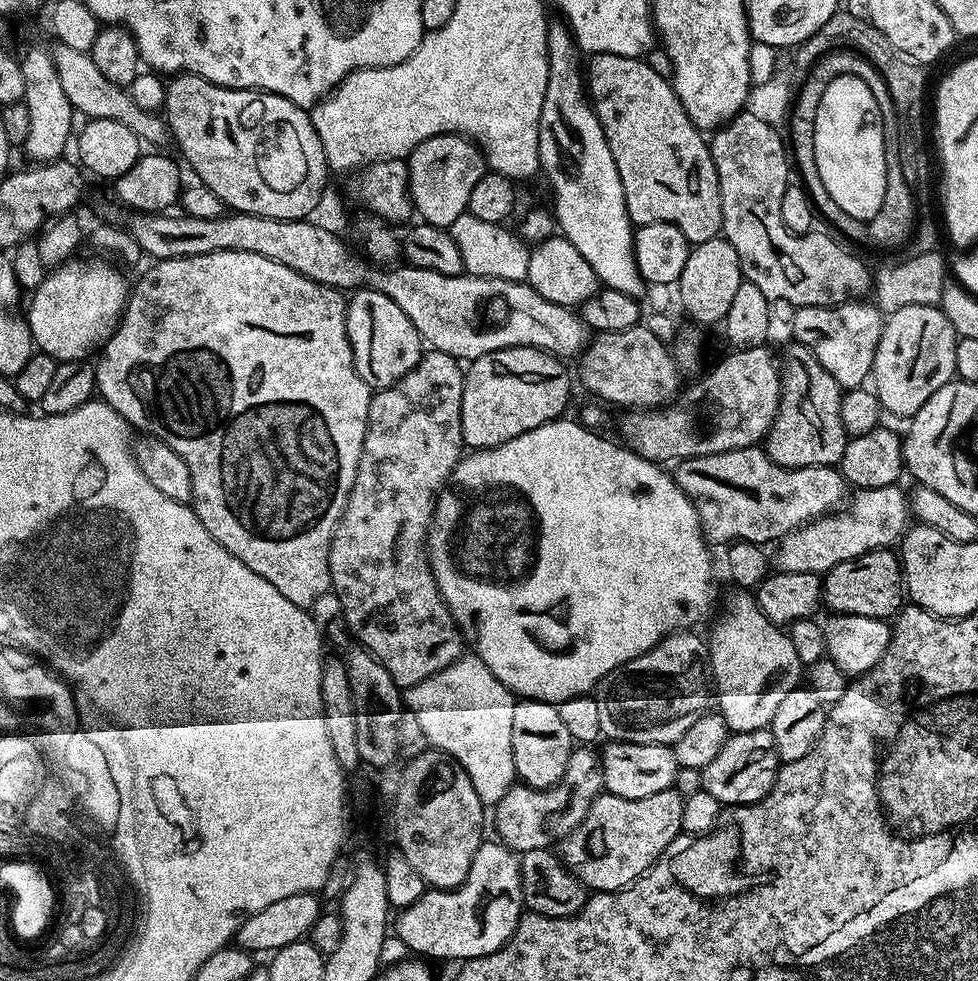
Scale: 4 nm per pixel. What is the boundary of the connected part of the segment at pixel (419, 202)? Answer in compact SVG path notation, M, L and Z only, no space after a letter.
M445 132L442 136L426 138L408 153L406 159L408 162L408 189L412 195L412 207L415 215L425 224L432 224L436 228L448 230L454 220L459 215L467 213L470 194L474 186L478 186L480 179L484 177L486 165L484 165L484 156L467 140L467 135L454 132Z

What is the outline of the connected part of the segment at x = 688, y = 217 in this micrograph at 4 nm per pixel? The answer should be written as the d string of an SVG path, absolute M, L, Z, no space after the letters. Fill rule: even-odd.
M595 53L586 64L586 91L600 120L622 178L626 210L633 225L670 222L682 230L689 245L715 240L722 232L720 179L716 173L713 149L704 141L705 133L690 122L669 77L647 64L647 59L622 54Z

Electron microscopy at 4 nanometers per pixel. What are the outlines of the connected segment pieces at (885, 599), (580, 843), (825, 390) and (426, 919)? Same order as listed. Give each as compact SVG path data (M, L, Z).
M880 548L876 552L862 554L857 560L847 560L823 573L823 603L842 616L865 616L888 620L905 607L904 569L895 551Z
M675 787L658 790L658 794L650 794L650 798L622 798L607 790L601 792L590 806L586 818L582 818L582 822L569 836L559 841L558 855L564 866L593 893L617 892L619 888L627 888L655 864L670 842L681 835L685 793L676 791Z
M792 342L782 352L780 409L766 437L766 451L784 468L831 468L839 465L850 437L844 428L842 389L810 354L806 346Z
M499 842L481 843L478 854L474 854L474 862L470 866L470 874L466 874L466 878L457 888L433 888L426 890L422 894L422 898L418 898L418 902L414 902L414 906L409 908L399 909L397 918L395 917L394 926L396 922L396 936L409 948L409 953L415 954L420 958L427 958L429 961L432 960L456 960L455 962L463 962L465 960L473 960L479 956L485 956L486 954L494 954L502 946L506 946L506 942L509 938L516 933L516 927L520 921L522 913L525 911L524 899L522 898L522 888L520 886L520 856L513 852L512 849L507 848L505 844Z

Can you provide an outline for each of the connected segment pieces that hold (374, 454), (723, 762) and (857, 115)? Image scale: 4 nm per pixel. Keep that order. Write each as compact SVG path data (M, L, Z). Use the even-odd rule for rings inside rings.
M428 350L421 355L414 370L406 373L394 386L379 389L373 395L360 475L328 547L330 588L334 596L336 592L340 612L349 630L356 635L355 643L365 648L375 660L380 660L401 689L446 670L460 659L466 648L460 627L440 596L428 560L428 534L437 499L451 481L452 471L460 463L466 448L462 434L465 375L461 361L445 352Z
M768 728L729 735L714 762L710 762L702 770L703 791L714 794L721 806L756 804L775 786L781 763L774 734Z
M858 76L835 78L823 91L814 121L814 158L821 186L850 218L870 221L886 193L884 122L869 86Z

